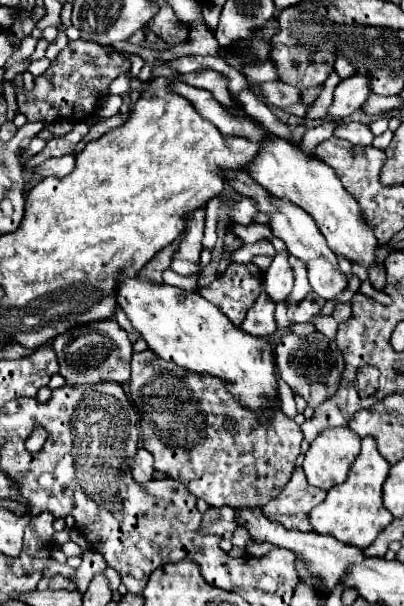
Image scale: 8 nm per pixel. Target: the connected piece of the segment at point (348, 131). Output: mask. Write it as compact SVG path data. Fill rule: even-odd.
M345 123L339 129L335 129L335 137L345 139L353 145L365 145L365 147L371 145L371 141L373 141L371 129L363 123Z

